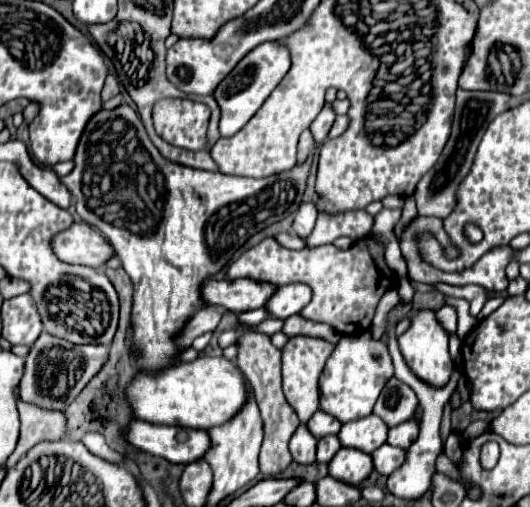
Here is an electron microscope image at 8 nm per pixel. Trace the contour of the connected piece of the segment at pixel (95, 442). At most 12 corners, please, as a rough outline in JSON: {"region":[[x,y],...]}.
{"region":[[84,435],[82,441],[90,447],[90,453],[122,463],[122,455],[112,451],[102,435]]}

